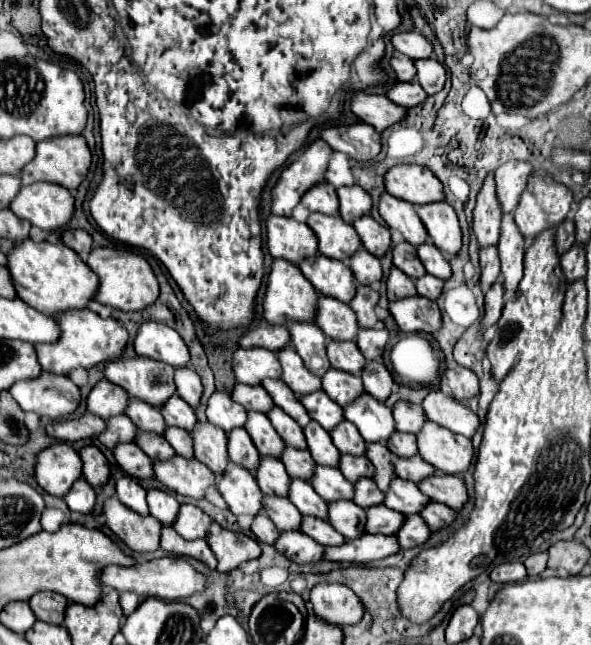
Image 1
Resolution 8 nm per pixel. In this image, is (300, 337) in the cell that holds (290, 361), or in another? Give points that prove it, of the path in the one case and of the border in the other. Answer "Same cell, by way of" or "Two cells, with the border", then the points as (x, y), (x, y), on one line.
Two cells, with the border (290, 344), (301, 356), (305, 367), (313, 375), (321, 378)

